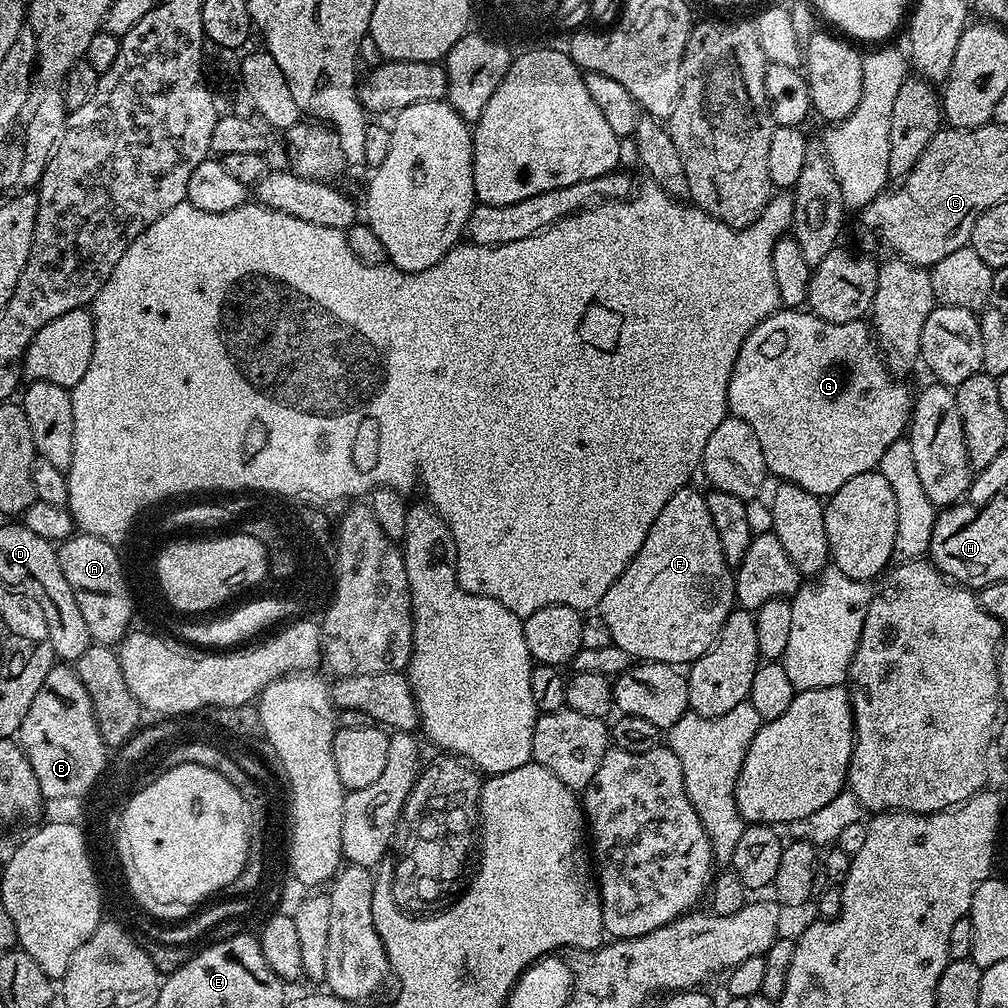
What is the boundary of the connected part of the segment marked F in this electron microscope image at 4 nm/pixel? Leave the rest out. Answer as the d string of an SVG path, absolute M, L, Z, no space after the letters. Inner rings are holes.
M692 486L679 488L670 498L670 502L666 502L666 506L662 506L662 514L658 514L658 518L654 518L654 526L650 526L650 534L646 534L646 542L642 542L642 550L638 550L638 554L634 554L634 558L626 566L624 573L614 582L614 586L610 586L610 590L606 590L606 594L602 594L598 605L598 615L606 622L606 630L610 630L613 644L626 650L626 654L630 654L640 662L655 662L673 666L691 665L693 660L710 650L710 646L718 638L726 618L734 610L736 604L736 581L733 569L722 554L722 542L718 542L718 530L714 530L714 518L710 518L710 510L704 501L705 493L703 491L695 492L694 488Z

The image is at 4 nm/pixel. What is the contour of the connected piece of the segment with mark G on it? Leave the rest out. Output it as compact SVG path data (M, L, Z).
M784 308L775 312L773 316L766 317L744 340L742 350L734 362L734 370L730 374L728 411L742 422L746 422L746 426L750 426L750 430L754 430L754 438L758 438L758 446L762 446L762 458L766 462L768 472L776 475L777 481L800 486L802 490L821 498L829 498L854 475L873 471L879 465L886 446L890 446L905 435L912 415L914 396L911 391L908 393L906 385L895 384L892 379L894 379L893 373L876 343L876 337L864 320L826 322L815 316L810 310Z

